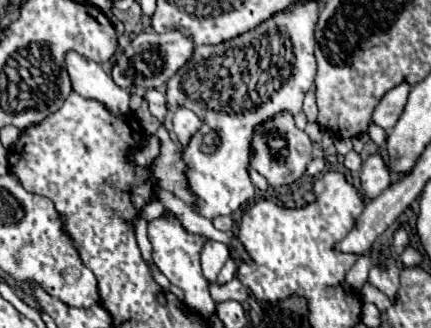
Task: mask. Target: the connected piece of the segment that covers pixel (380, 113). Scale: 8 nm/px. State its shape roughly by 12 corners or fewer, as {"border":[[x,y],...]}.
{"border":[[409,84],[395,86],[381,98],[373,122],[383,130],[397,124]]}

